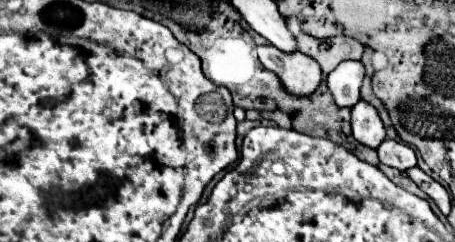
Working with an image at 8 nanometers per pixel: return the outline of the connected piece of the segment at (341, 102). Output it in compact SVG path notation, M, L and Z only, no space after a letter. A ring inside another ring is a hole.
M342 61L326 77L326 85L334 97L336 107L352 109L360 101L362 79L364 79L364 65L360 61Z

